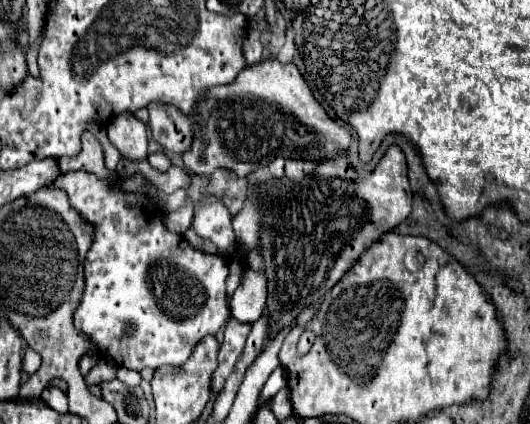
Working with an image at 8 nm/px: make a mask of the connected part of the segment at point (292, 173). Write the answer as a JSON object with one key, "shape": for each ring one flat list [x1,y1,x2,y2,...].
{"shape":[[288,159,286,165,284,165,284,171,286,171,286,177,292,179,294,183,302,181,306,175,310,175,314,169,314,163,308,163,304,159]]}

